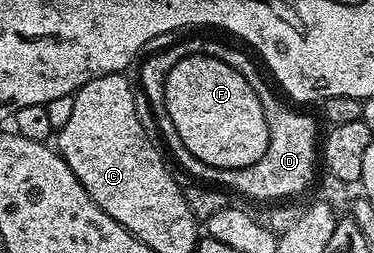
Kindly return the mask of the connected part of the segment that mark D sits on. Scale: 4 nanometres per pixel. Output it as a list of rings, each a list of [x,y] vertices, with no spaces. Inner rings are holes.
[[[192,37],[189,41],[180,41],[177,45],[168,45],[165,49],[158,50],[153,57],[145,56],[143,58],[139,88],[142,90],[143,100],[144,97],[148,100],[147,108],[158,119],[160,133],[164,136],[165,146],[163,145],[163,148],[169,154],[172,152],[176,156],[177,163],[190,176],[197,177],[200,180],[197,182],[207,183],[212,187],[223,187],[233,194],[235,194],[234,192],[241,193],[242,196],[253,197],[256,201],[276,203],[279,202],[276,201],[279,197],[292,197],[295,193],[302,192],[307,187],[308,180],[315,175],[316,165],[318,169],[318,133],[316,137],[316,125],[306,114],[291,109],[291,107],[296,108],[291,104],[288,104],[289,106],[283,105],[276,98],[277,90],[270,84],[269,78],[263,72],[260,74],[256,70],[257,62],[251,56],[248,58],[243,53],[243,51],[245,52],[243,48],[240,49],[235,49],[234,46],[227,45],[224,41],[207,41],[204,37]],[[191,53],[205,53],[207,57],[222,59],[227,65],[234,67],[234,71],[241,73],[250,83],[250,87],[254,87],[254,91],[258,95],[258,103],[262,103],[262,111],[266,115],[266,123],[268,124],[266,155],[262,155],[262,159],[258,159],[258,163],[235,171],[210,167],[210,163],[202,163],[202,159],[196,159],[192,152],[186,149],[186,143],[182,143],[182,139],[176,137],[174,123],[170,123],[170,115],[164,113],[164,74],[170,71],[170,67],[174,67],[174,63],[178,63],[178,59],[188,57]]]

